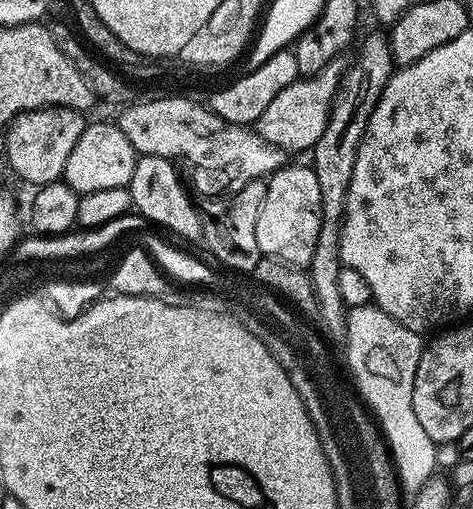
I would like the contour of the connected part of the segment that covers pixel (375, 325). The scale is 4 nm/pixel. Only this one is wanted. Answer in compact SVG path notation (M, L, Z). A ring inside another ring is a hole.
M378 306L347 308L342 342L344 355L348 358L348 371L356 382L359 398L387 443L399 484L408 493L421 491L426 481L438 471L435 461L438 445L428 436L426 429L422 429L414 413L414 377L426 346L425 340L420 339L423 339L421 332L398 325L394 317Z

